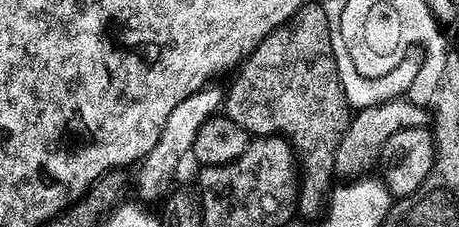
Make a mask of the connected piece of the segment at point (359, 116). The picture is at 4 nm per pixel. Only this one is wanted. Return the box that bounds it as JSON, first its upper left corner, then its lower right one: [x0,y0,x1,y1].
[336,96,430,176]

